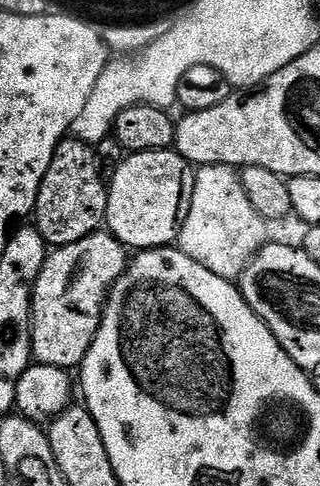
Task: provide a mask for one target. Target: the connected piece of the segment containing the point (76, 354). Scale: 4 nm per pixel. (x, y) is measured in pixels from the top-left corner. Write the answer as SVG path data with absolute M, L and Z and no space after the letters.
M106 229L81 237L81 241L56 247L48 254L31 288L31 353L36 364L64 369L82 364L103 319L107 292L128 266L128 252Z

